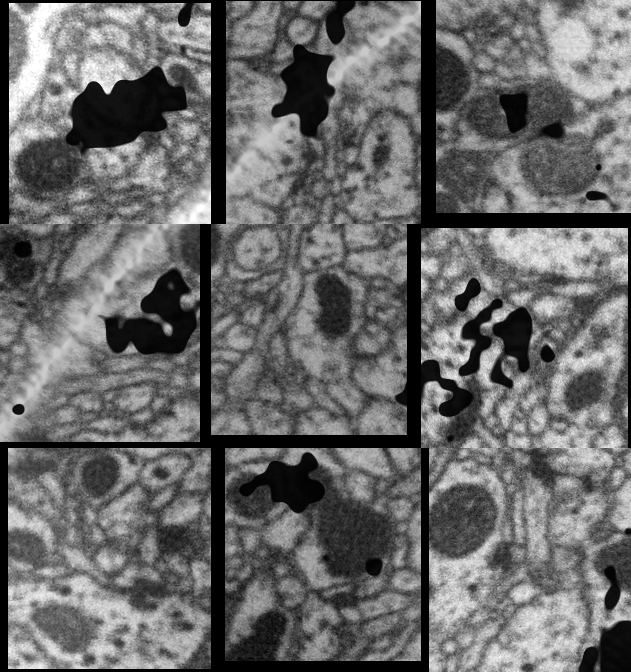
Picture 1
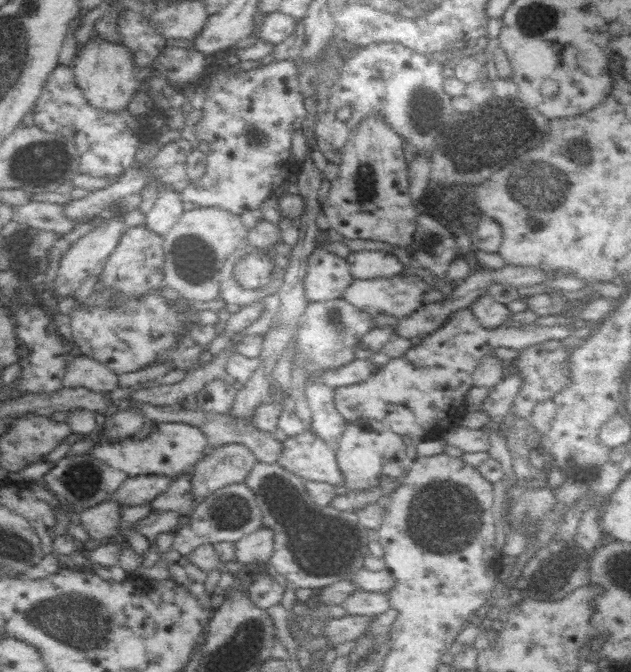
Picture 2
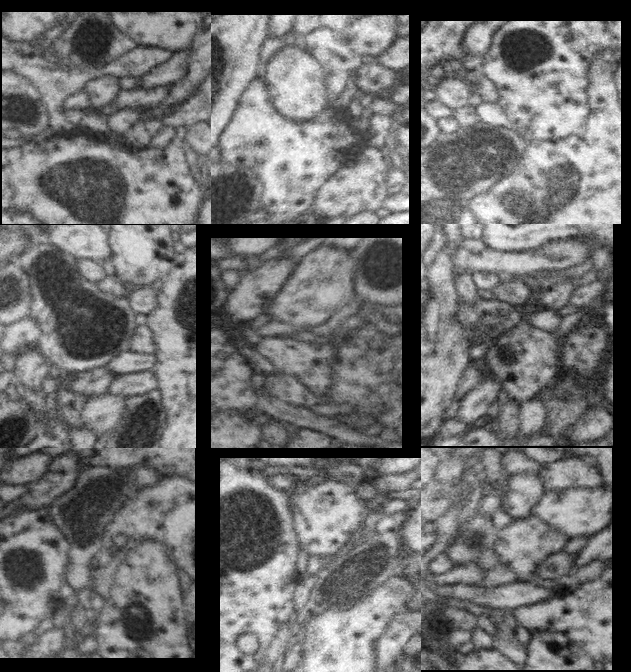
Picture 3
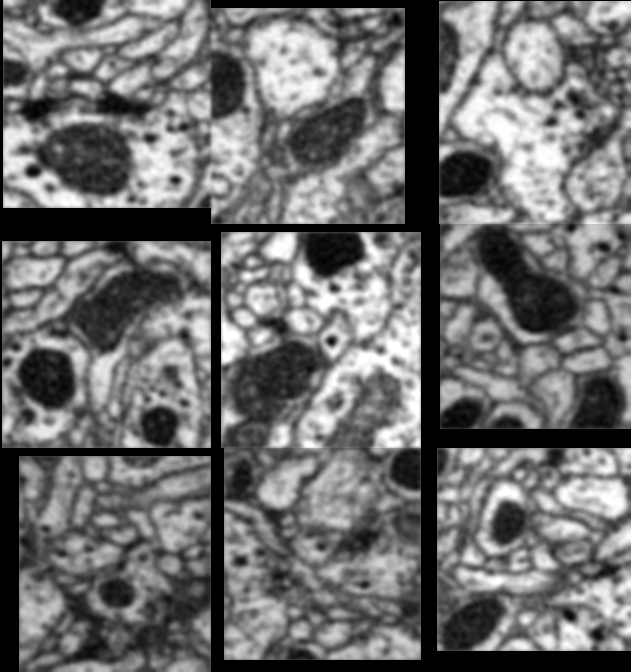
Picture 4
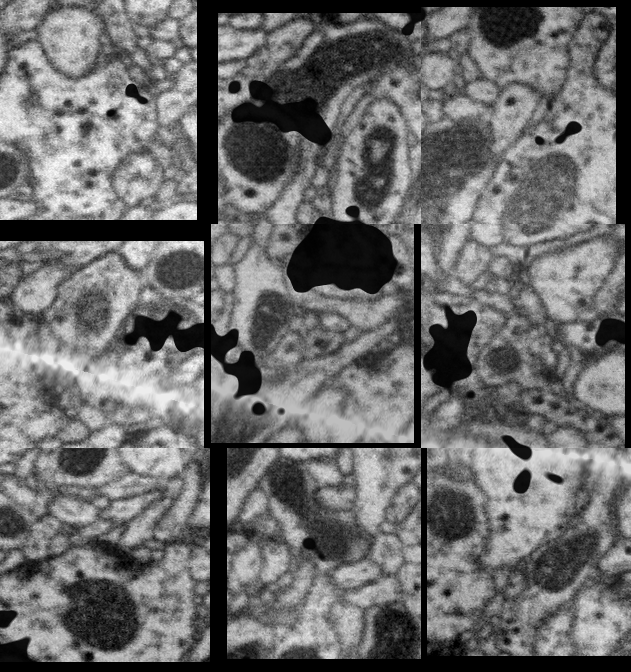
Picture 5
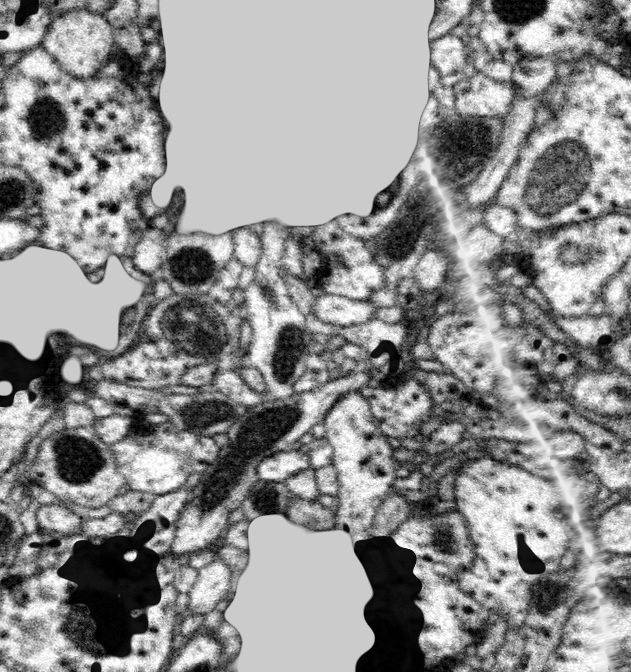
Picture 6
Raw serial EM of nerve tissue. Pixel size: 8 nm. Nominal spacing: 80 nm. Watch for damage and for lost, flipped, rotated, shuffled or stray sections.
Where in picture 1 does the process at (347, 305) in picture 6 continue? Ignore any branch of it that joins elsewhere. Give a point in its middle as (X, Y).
(397, 264)

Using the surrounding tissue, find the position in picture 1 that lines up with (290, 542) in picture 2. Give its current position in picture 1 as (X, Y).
(313, 536)

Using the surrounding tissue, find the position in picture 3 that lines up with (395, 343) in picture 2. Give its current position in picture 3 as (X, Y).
(590, 562)

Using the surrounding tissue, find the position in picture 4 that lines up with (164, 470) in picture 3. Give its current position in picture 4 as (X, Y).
(183, 280)

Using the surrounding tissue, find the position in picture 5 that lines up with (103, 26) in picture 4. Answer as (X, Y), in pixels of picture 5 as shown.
(107, 481)

